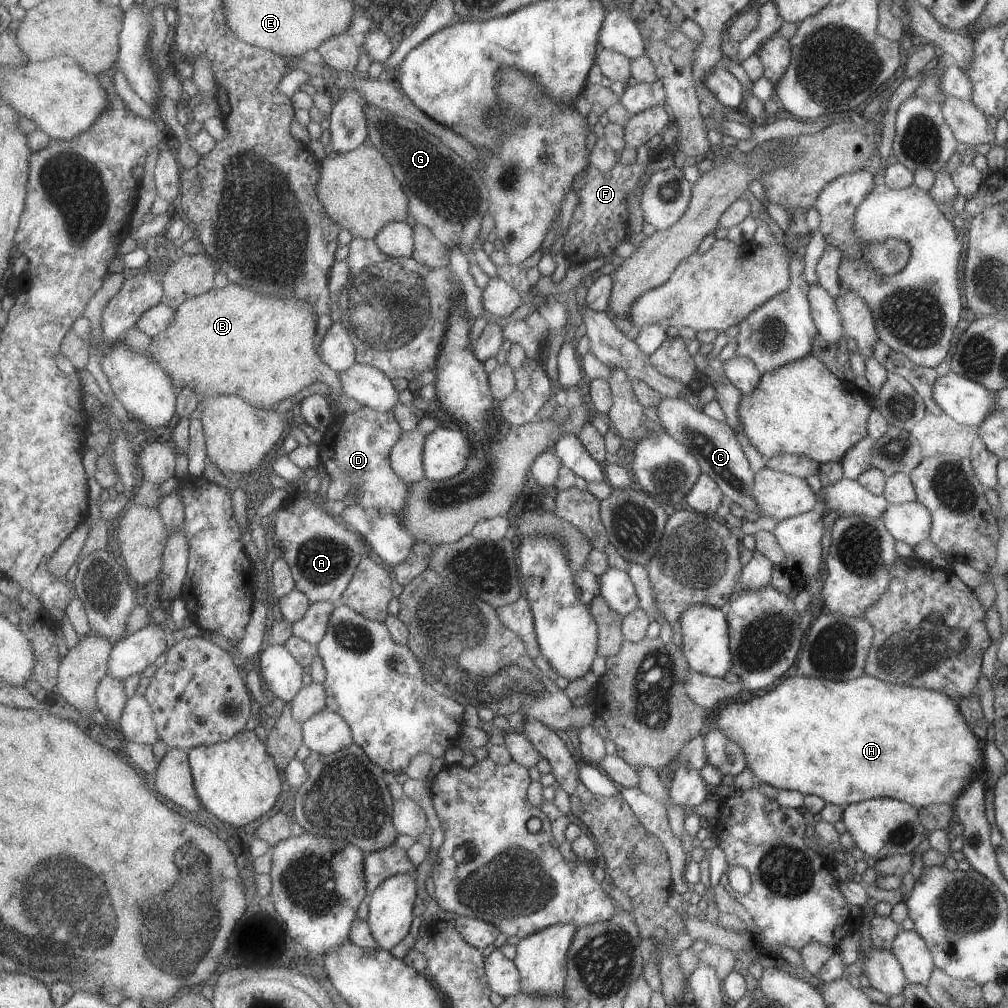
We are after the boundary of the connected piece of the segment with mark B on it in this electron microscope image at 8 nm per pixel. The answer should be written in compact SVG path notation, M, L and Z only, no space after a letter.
M228 282L226 287L188 299L177 308L175 322L163 334L152 338L151 348L149 346L144 352L163 364L178 390L189 386L200 398L221 394L241 396L253 406L270 409L315 382L326 383L333 388L342 386L340 374L323 359L320 346L317 346L317 324L315 306L305 298L263 296L237 282Z

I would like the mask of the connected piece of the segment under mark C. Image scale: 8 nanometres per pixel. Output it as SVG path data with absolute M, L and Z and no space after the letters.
M662 397L661 402L655 406L659 425L673 440L689 448L695 456L700 473L718 485L719 491L729 503L735 503L745 512L745 516L754 517L761 515L755 498L753 498L753 472L749 469L748 462L737 442L733 430L726 424L709 418L702 411L687 404L685 400Z

